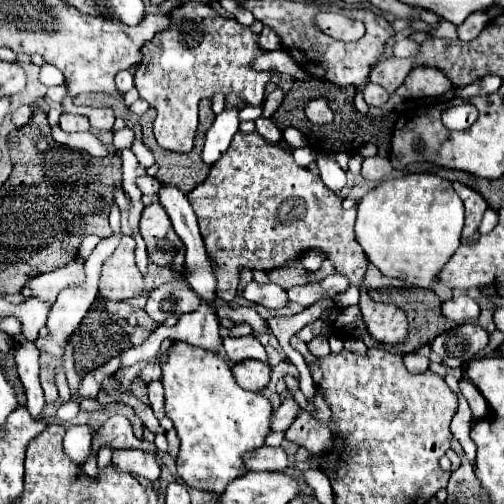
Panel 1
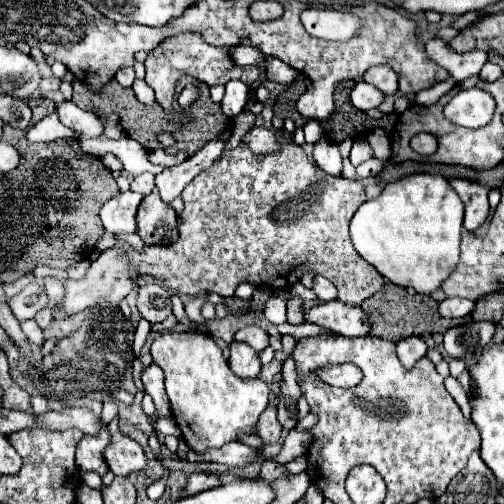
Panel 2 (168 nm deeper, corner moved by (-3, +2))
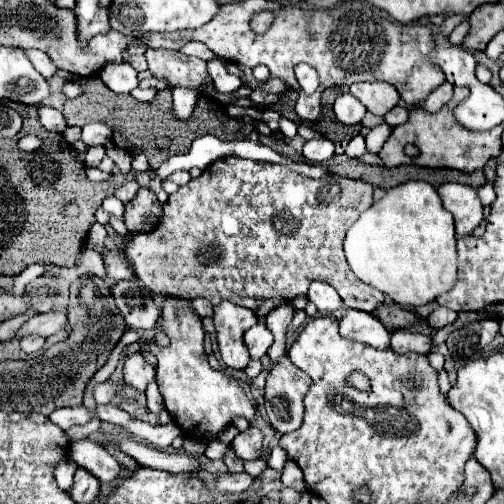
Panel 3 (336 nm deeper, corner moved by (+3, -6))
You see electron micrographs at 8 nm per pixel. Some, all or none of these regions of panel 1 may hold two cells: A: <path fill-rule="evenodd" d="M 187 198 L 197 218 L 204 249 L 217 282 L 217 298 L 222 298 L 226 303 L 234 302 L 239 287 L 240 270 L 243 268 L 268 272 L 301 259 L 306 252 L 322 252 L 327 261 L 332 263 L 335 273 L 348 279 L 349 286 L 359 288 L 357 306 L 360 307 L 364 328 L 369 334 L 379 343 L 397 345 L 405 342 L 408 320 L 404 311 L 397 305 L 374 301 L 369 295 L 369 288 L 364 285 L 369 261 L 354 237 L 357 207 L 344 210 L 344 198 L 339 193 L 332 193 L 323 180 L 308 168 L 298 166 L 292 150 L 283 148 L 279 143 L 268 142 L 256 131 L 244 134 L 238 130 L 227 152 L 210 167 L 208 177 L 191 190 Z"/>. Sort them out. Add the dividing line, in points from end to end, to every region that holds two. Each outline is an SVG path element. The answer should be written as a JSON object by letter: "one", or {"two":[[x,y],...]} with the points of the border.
{"A":"one"}

